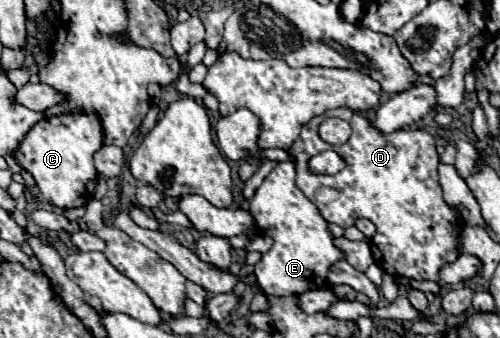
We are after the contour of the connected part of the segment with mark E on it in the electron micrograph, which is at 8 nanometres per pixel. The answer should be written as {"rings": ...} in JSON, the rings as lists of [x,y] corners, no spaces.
{"rings":[[[278,162],[274,170],[264,178],[262,186],[250,200],[250,212],[256,220],[260,232],[274,238],[274,246],[262,254],[260,262],[254,266],[258,286],[274,296],[302,294],[310,288],[320,288],[326,280],[330,264],[342,260],[342,252],[332,244],[332,234],[326,230],[326,222],[318,208],[296,188],[294,184],[294,164]]]}

